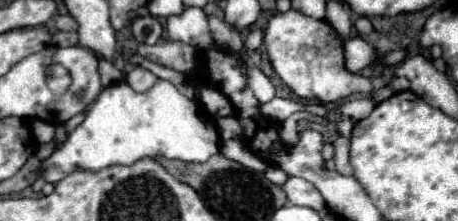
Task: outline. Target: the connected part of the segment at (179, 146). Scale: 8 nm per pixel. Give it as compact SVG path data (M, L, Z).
M160 79L146 93L136 93L132 91L132 87L124 83L114 83L106 87L98 95L98 99L88 107L86 119L68 135L64 145L42 161L38 175L44 177L46 183L58 183L62 177L66 177L70 171L76 169L98 171L110 165L132 165L142 157L166 157L166 159L204 163L218 151L220 151L220 133L216 127L216 119L206 111L206 121L204 121L204 105L200 101L186 99L170 81Z

